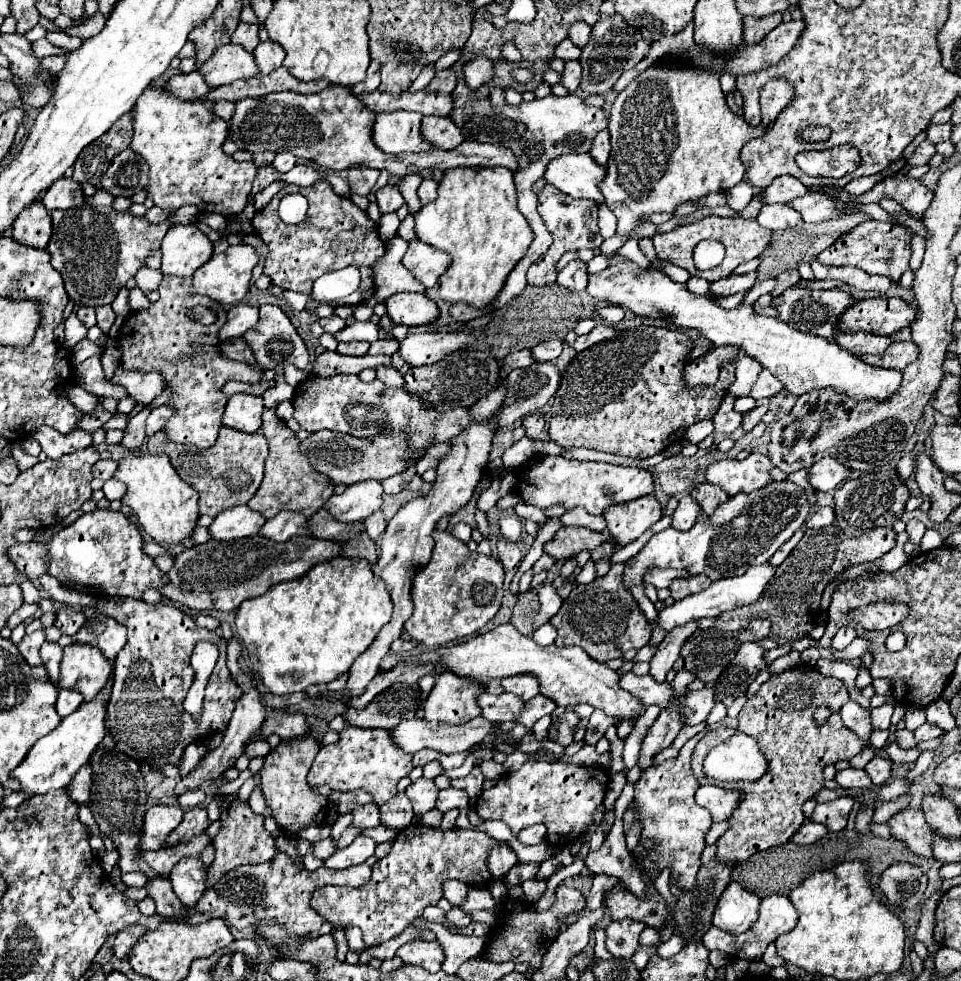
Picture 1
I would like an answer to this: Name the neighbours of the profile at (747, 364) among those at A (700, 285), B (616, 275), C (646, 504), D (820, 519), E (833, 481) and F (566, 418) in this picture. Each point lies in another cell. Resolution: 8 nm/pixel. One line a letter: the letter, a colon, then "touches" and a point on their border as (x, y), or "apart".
A: apart
B: touches (755, 360)
C: apart
D: apart
E: apart
F: touches (733, 382)

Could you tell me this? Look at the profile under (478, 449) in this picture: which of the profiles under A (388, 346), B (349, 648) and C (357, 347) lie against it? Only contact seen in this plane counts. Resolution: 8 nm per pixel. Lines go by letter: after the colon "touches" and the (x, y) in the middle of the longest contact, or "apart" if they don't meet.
A: apart
B: touches (389, 619)
C: apart

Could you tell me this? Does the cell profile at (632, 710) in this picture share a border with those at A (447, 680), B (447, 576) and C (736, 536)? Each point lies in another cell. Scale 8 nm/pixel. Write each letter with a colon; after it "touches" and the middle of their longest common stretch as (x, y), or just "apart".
A: touches (461, 676)
B: touches (440, 646)
C: apart

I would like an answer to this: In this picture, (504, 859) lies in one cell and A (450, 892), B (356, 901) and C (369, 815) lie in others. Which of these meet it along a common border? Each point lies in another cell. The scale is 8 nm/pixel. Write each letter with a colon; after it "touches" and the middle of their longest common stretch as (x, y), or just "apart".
A: apart
B: touches (488, 857)
C: apart

